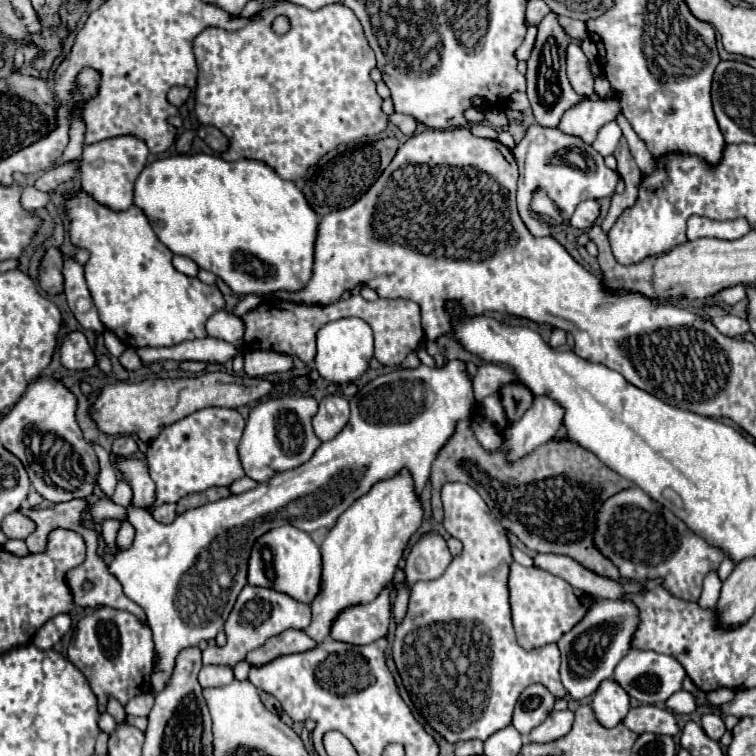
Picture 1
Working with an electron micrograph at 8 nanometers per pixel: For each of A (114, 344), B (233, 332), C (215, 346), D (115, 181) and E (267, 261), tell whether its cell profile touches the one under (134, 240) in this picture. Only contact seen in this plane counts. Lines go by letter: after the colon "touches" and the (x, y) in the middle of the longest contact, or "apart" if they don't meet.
A: touches (117, 337)
B: touches (209, 317)
C: touches (171, 346)
D: touches (103, 204)
E: touches (152, 228)

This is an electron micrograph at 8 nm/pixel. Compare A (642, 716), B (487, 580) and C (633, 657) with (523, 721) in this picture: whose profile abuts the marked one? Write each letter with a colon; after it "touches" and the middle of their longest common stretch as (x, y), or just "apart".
A: apart
B: touches (525, 688)
C: apart

